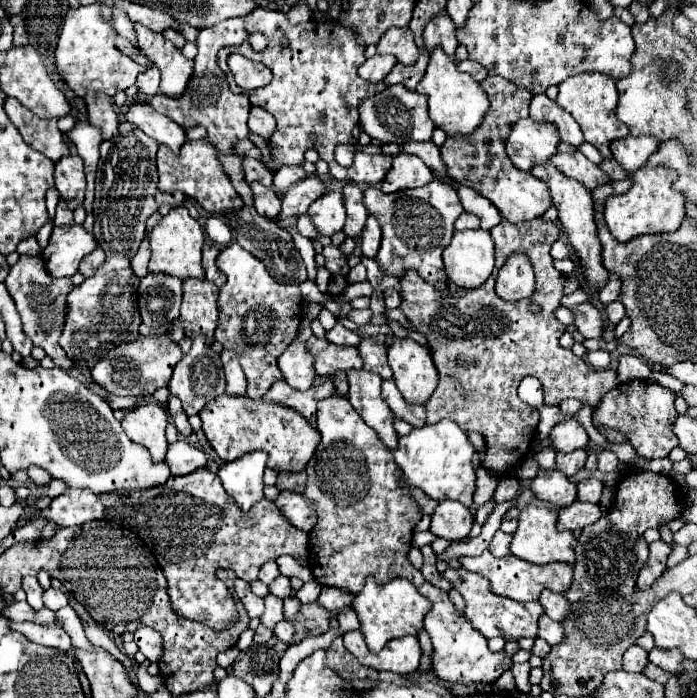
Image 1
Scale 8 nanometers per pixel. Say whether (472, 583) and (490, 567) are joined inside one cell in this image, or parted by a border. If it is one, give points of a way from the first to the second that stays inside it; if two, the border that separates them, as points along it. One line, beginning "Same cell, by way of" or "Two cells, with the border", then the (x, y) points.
Two cells, with the border (462, 566), (467, 571), (472, 571), (486, 577), (486, 580), (490, 581), (490, 590), (495, 595), (514, 599), (519, 603), (539, 600)

